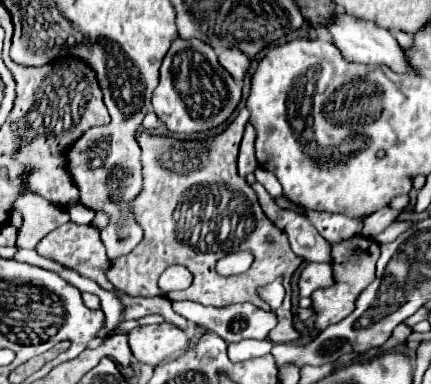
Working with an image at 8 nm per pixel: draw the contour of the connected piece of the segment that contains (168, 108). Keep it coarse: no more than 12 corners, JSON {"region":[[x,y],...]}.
{"region":[[176,35],[152,93],[170,133],[222,125],[242,85],[200,39]]}

